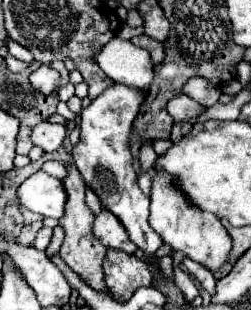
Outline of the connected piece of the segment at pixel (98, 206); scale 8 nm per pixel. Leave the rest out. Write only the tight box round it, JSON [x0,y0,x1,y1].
[85,186,103,215]

